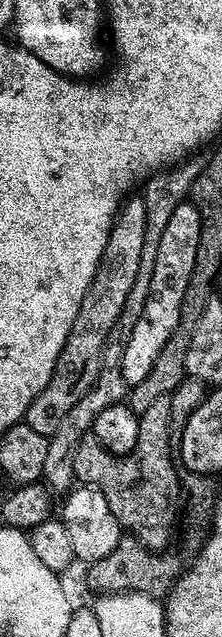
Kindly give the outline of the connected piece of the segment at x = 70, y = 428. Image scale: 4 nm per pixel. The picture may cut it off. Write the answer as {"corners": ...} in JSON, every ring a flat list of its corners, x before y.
{"corners":[[174,167,169,171,153,174,145,182,146,226,144,227,144,251,140,251,140,271,136,271,136,281,132,283,132,291,128,291,128,299,124,299,124,309,120,311,120,319,116,319,106,340,106,346,102,352,102,369,98,372,96,383,92,383,92,387,86,392,84,399,80,399,80,403,76,403,76,407,72,407,72,411,68,411,68,419,64,419,60,431,56,431,50,437,50,450,48,459,44,459,42,477,51,490,66,491,75,484,74,449,78,445,78,440,91,432,96,415,100,415,100,411,104,411,104,407,112,407,127,400,128,386,122,374,124,347,128,343,130,328,136,323,136,319,140,319,140,315,144,311,144,303,150,294,152,271,156,263,156,247,160,247,160,235,164,235,164,227,168,223,168,219,176,212,176,207,183,205,189,198,190,188,194,186,195,170,182,168,186,167]]}

